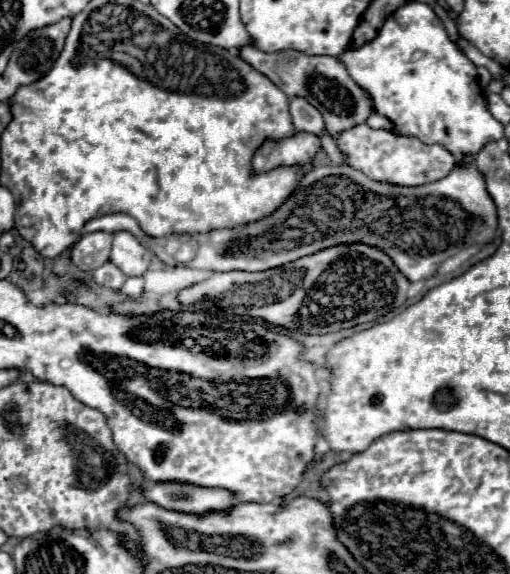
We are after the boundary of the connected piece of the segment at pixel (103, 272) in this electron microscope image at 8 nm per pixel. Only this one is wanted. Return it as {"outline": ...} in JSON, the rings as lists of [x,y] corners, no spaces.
{"outline":[[[106,262],[104,266],[100,266],[100,268],[94,270],[94,280],[96,280],[98,284],[106,286],[106,288],[118,290],[118,288],[122,288],[126,276],[124,276],[112,262]]]}

